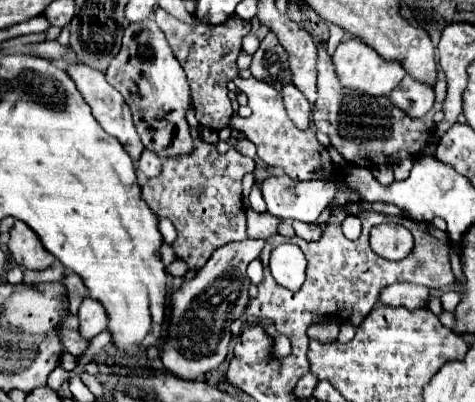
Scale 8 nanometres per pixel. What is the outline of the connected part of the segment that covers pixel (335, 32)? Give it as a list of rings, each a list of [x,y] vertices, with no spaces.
[[[320,17],[320,20],[323,21],[328,27],[330,31],[330,37],[327,41],[326,48],[327,52],[332,56],[344,37],[344,30],[329,21],[326,21]]]

